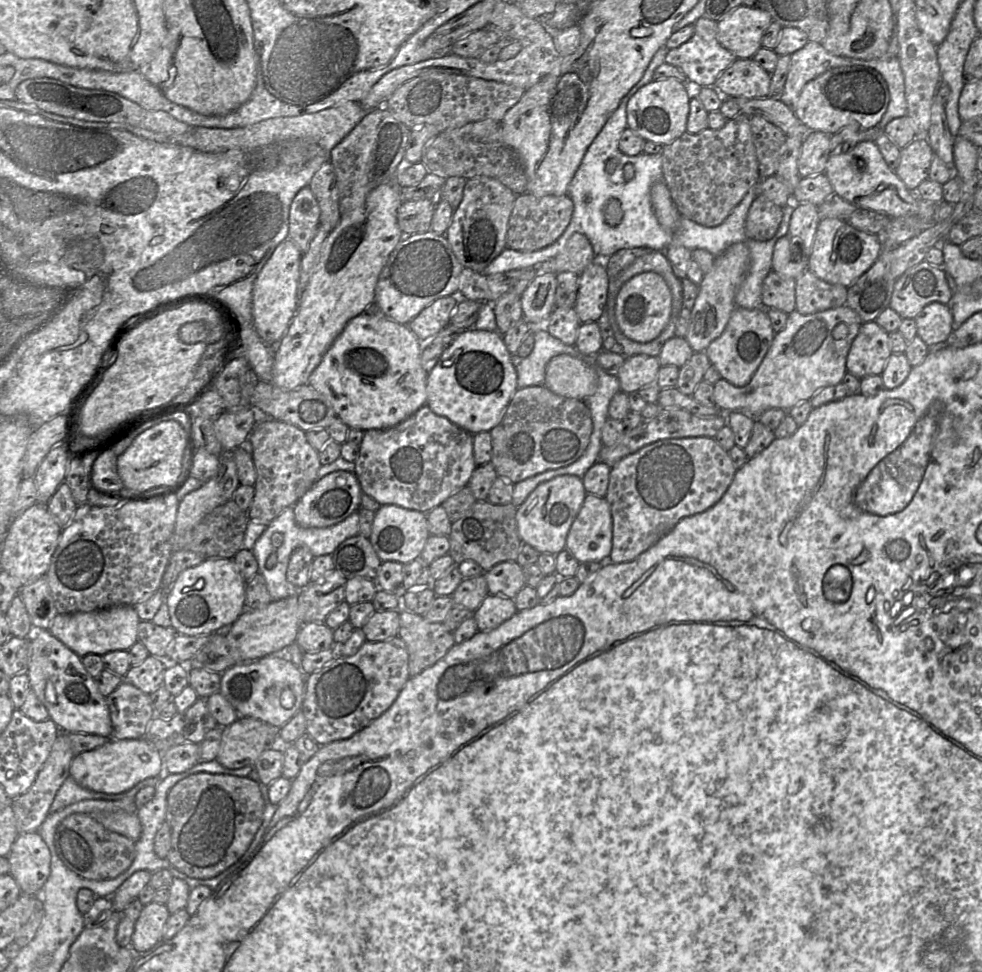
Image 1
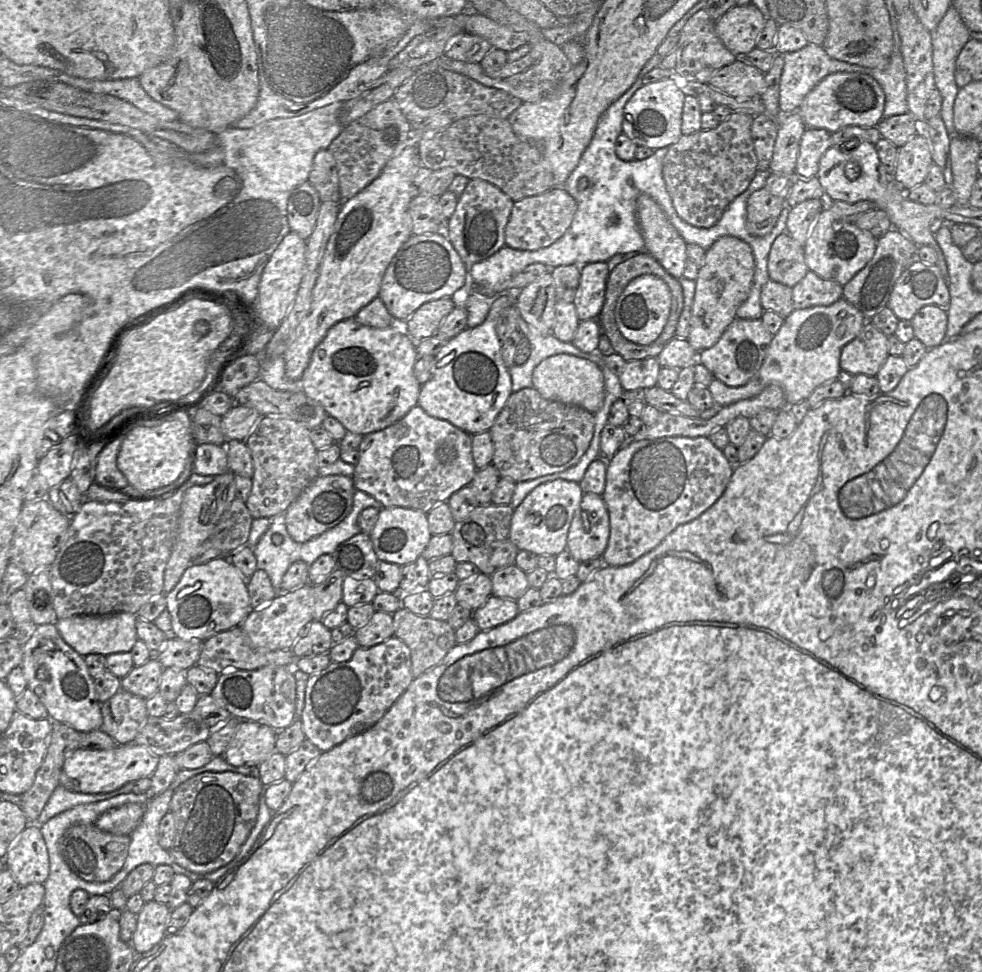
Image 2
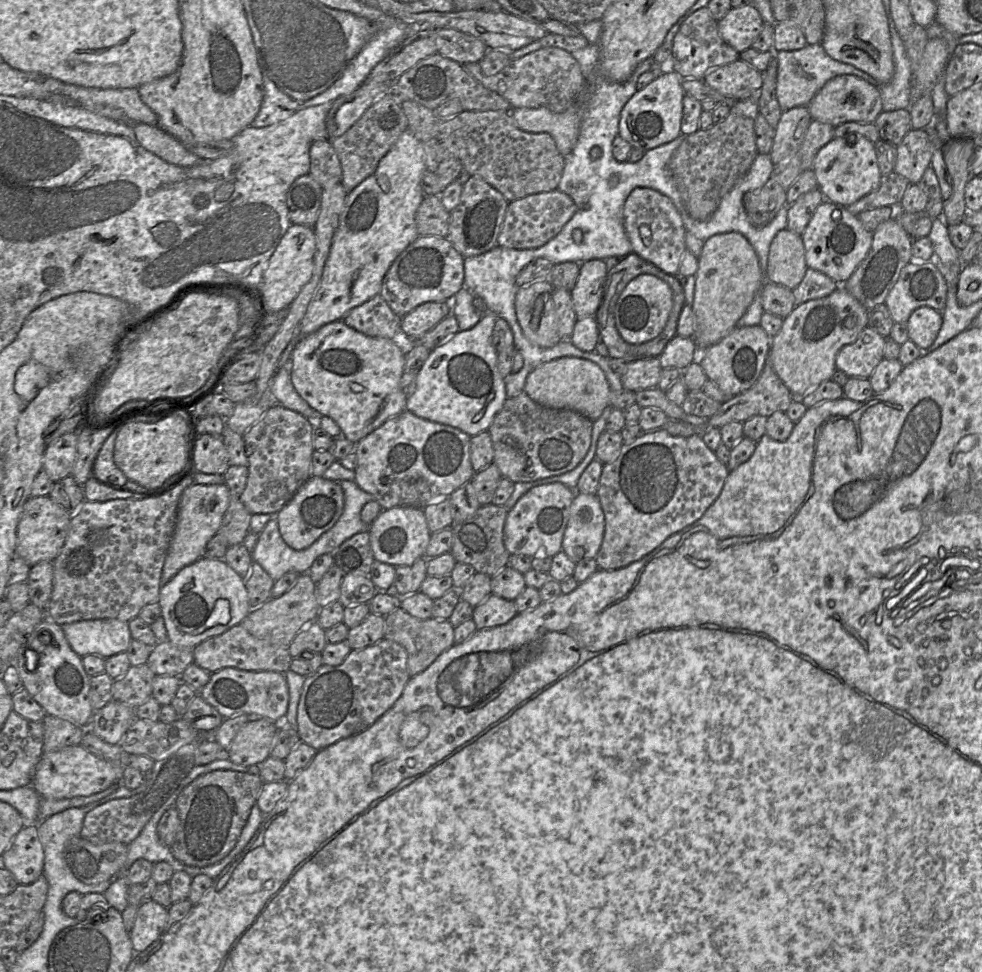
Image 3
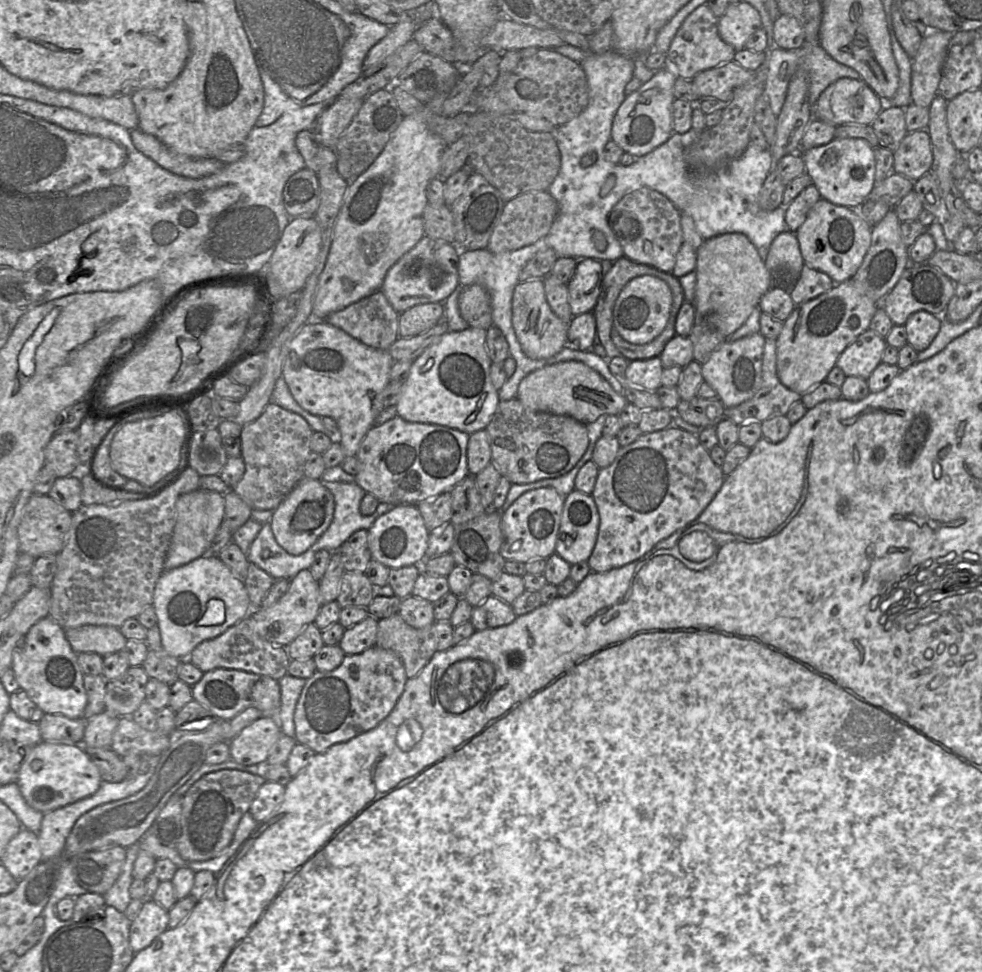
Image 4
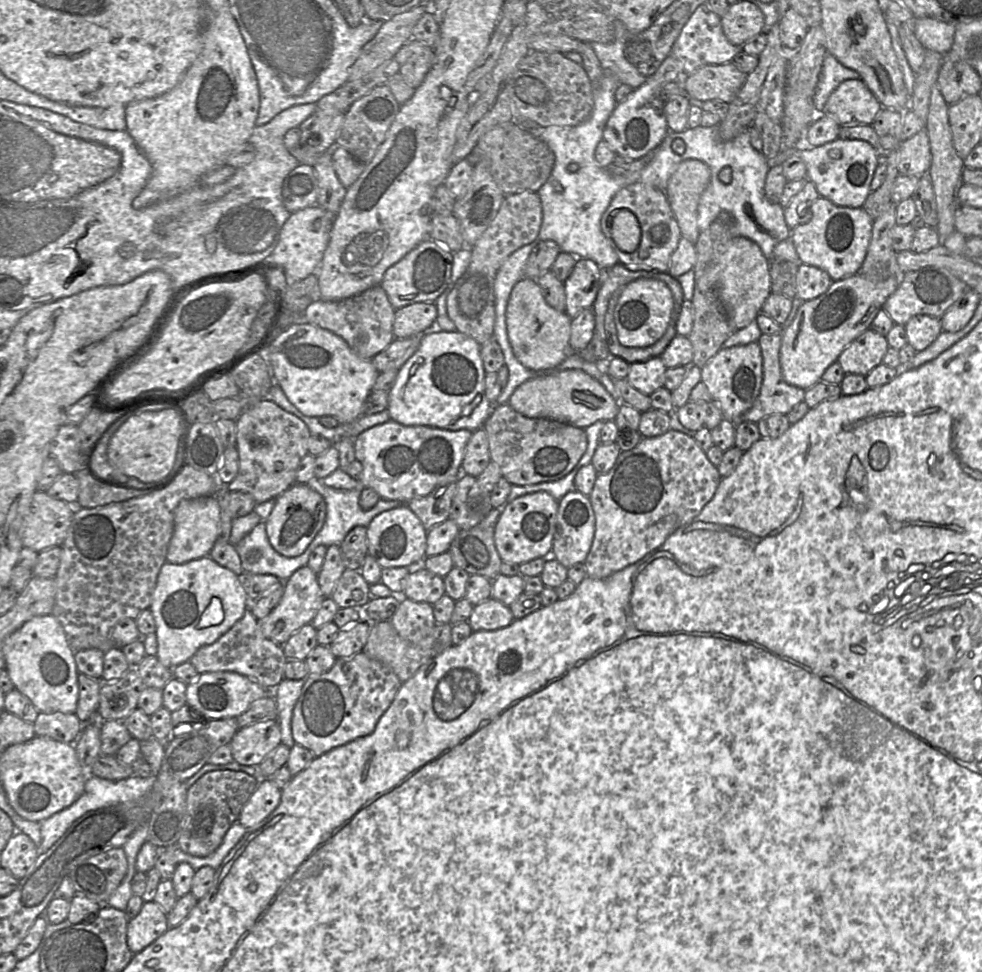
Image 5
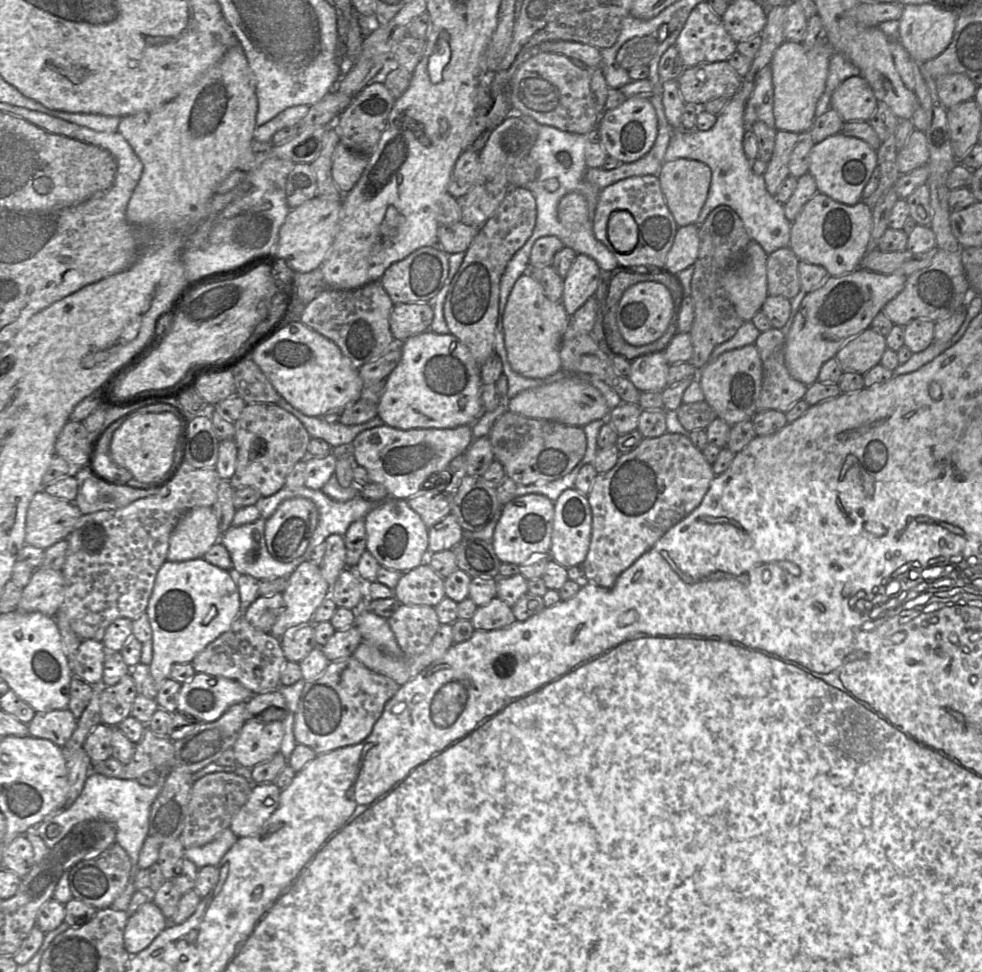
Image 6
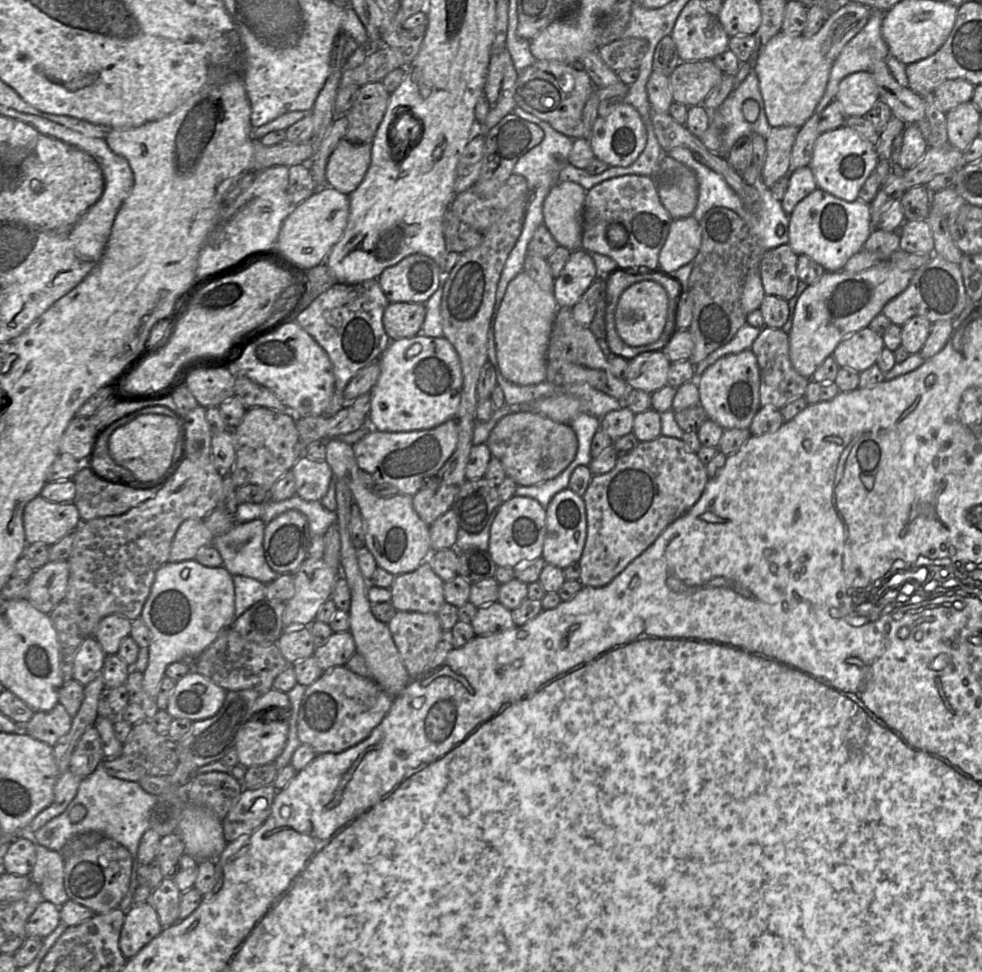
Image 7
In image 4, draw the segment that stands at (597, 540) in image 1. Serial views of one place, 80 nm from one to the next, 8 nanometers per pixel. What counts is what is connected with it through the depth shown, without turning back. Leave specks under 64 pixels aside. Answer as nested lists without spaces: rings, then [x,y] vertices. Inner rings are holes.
[[[573,490],[565,496],[555,553],[570,565],[587,562],[598,529],[599,513],[592,495]]]

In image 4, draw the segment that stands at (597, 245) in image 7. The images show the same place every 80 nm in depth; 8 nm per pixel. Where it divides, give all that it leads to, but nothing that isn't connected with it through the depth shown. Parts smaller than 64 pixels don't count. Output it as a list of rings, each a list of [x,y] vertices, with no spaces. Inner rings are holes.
[[[642,187],[627,193],[613,206],[608,215],[608,224],[622,246],[624,257],[673,274],[677,253],[684,242],[680,218],[680,211],[666,196]],[[621,216],[634,218],[638,222],[639,234],[636,238],[629,240],[622,236],[618,226]]]

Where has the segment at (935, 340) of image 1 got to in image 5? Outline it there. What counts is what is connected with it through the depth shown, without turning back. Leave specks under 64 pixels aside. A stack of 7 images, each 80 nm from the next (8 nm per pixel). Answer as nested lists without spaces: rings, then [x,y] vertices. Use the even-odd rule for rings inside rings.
[[[919,314],[910,318],[904,325],[907,344],[916,352],[926,349],[942,331],[940,318]]]

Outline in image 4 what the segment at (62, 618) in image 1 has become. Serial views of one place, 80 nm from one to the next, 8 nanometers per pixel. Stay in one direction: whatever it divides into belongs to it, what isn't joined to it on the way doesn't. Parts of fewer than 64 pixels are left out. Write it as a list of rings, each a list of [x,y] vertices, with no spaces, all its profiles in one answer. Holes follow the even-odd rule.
[[[83,625],[64,632],[76,653],[93,652],[104,657],[123,650],[127,642],[119,628],[107,625]]]

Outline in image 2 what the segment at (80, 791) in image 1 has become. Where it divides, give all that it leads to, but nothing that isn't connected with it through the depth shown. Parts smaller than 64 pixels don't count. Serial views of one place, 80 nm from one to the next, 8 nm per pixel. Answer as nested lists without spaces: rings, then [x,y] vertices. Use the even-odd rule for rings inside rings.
[[[135,781],[127,782],[114,791],[94,794],[74,792],[58,786],[39,815],[36,824],[42,825],[52,817],[81,804],[107,800],[116,795],[130,793],[133,791],[134,783]]]

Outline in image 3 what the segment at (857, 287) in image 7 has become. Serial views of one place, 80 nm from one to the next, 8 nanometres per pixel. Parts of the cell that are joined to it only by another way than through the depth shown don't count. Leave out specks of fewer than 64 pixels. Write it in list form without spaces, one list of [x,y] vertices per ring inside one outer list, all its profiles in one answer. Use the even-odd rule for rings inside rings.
[[[840,285],[826,297],[809,300],[795,306],[792,312],[787,317],[783,318],[781,329],[771,338],[768,361],[794,398],[801,398],[820,383],[831,379],[836,370],[835,360],[838,351],[843,346],[857,339],[859,333],[868,326],[868,316],[869,311]],[[847,317],[856,318],[856,325],[854,328],[844,328],[843,322]]]

